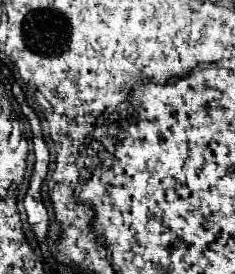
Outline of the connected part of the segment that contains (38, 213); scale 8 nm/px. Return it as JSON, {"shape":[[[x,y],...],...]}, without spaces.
{"shape":[[[29,186],[25,200],[23,200],[25,212],[27,212],[27,222],[29,222],[29,230],[35,236],[35,240],[43,242],[47,236],[47,210],[43,206],[41,194],[39,194],[39,186]]]}

